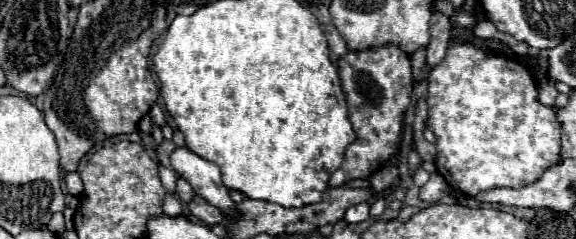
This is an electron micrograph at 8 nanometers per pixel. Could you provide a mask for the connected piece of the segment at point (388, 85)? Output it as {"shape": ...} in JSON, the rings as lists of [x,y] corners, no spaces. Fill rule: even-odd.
{"shape":[[[388,43],[388,45],[380,45],[380,47],[368,47],[362,51],[348,51],[346,55],[342,55],[336,61],[336,65],[340,71],[342,89],[346,95],[352,127],[364,127],[364,129],[358,129],[356,141],[348,147],[346,163],[336,173],[332,173],[330,185],[346,183],[348,175],[368,177],[372,173],[372,159],[378,169],[390,157],[396,155],[398,145],[400,145],[400,135],[402,135],[404,111],[412,103],[412,99],[410,99],[412,97],[410,59],[398,45]],[[388,127],[392,127],[392,129],[388,129]],[[366,159],[368,159],[368,165],[364,163]]]}

